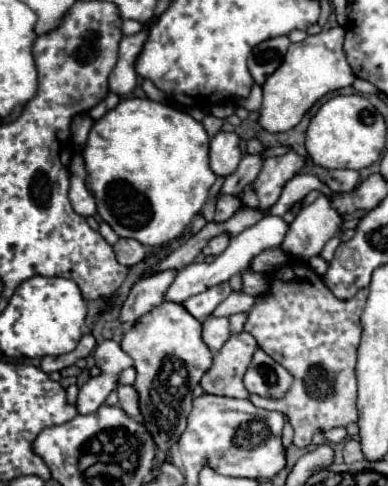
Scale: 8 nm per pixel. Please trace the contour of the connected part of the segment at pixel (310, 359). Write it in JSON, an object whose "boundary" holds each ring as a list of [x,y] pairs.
{"boundary":[[[289,260],[269,276],[265,300],[255,304],[249,312],[245,330],[253,334],[265,354],[293,374],[293,384],[285,398],[265,400],[251,396],[251,402],[257,408],[285,414],[293,426],[293,444],[297,448],[307,448],[315,432],[327,432],[357,422],[355,356],[361,336],[359,316],[367,294],[369,290],[365,288],[351,300],[337,300],[307,262]]]}

